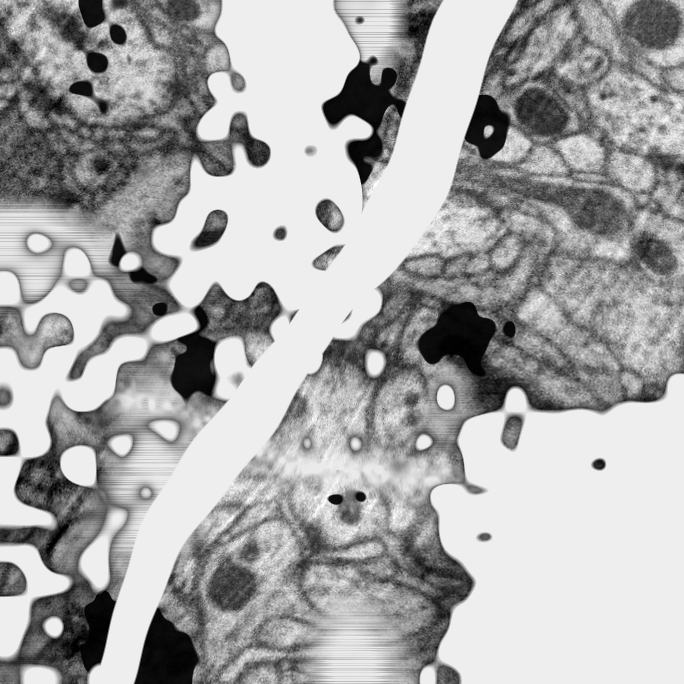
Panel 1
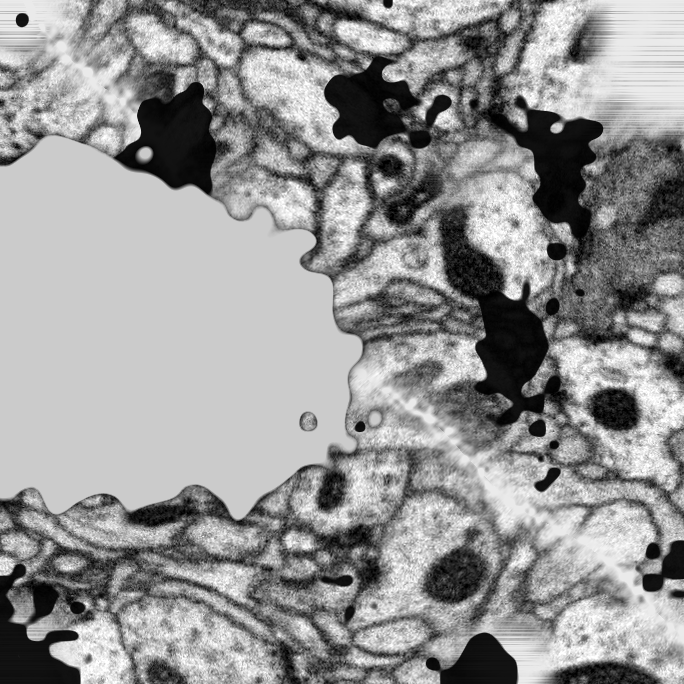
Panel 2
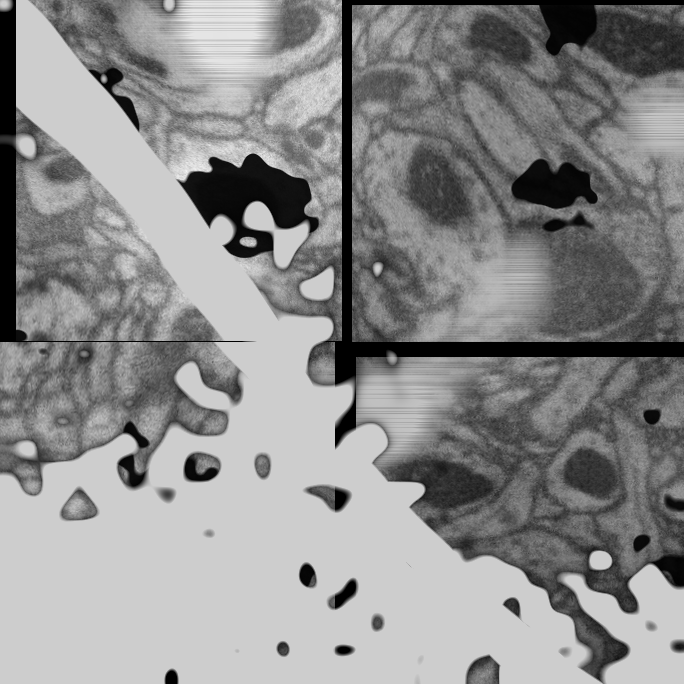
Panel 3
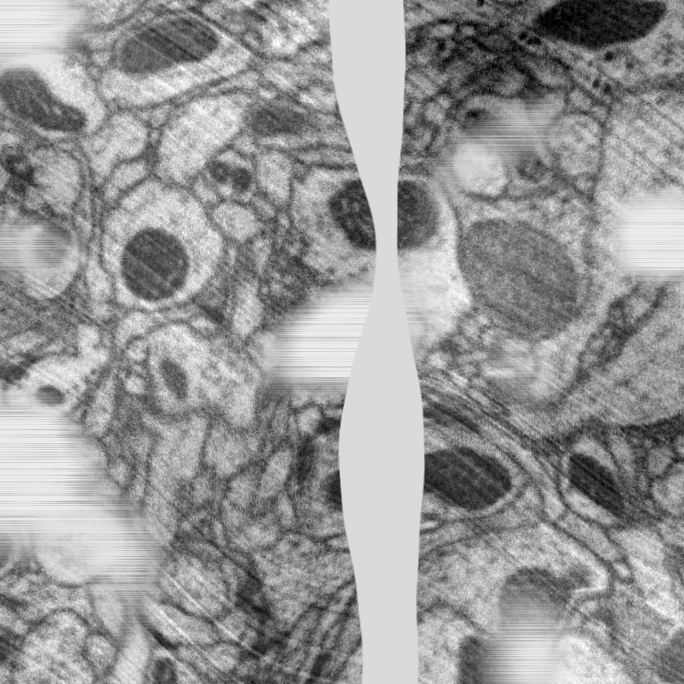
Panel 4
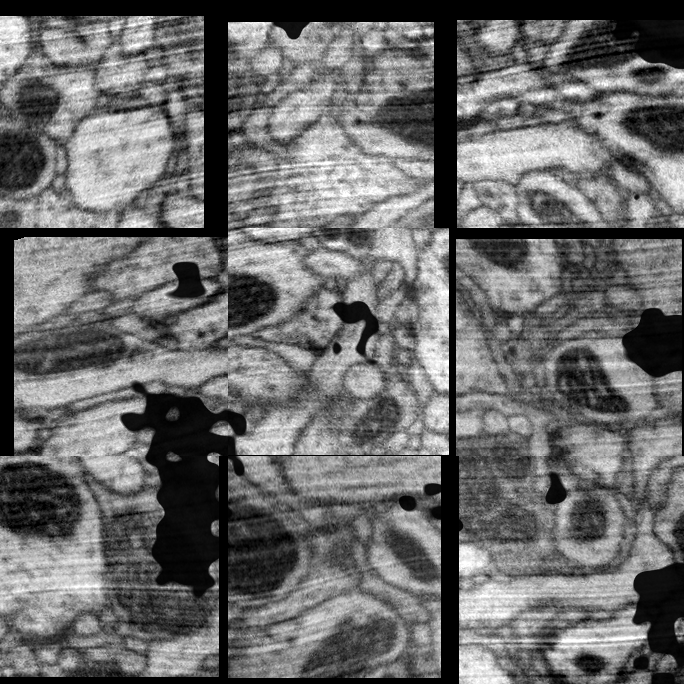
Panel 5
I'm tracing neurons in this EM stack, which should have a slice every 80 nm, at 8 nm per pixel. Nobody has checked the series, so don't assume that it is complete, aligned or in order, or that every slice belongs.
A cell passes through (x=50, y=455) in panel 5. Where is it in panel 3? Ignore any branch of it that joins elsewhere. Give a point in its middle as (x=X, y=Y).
(x=297, y=102)

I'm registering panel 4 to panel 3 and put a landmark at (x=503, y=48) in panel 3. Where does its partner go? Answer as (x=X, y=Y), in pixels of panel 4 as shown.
(x=490, y=89)

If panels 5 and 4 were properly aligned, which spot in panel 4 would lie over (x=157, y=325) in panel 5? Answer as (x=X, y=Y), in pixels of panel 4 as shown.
(x=242, y=14)

